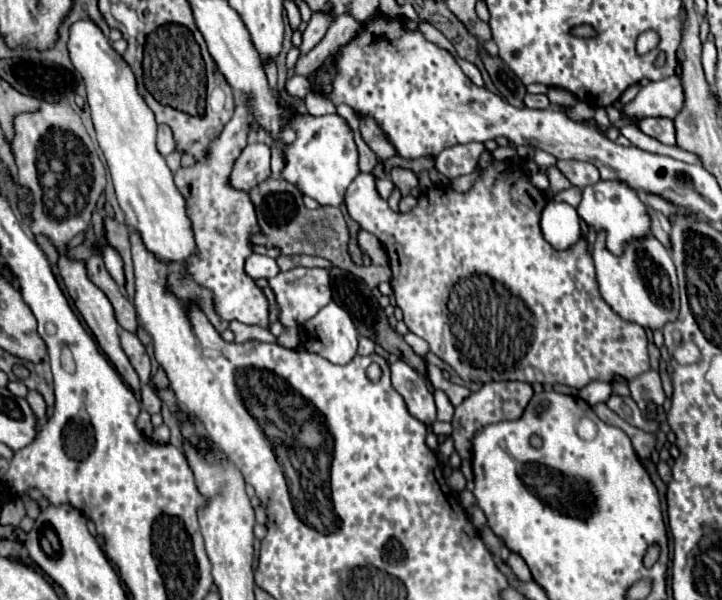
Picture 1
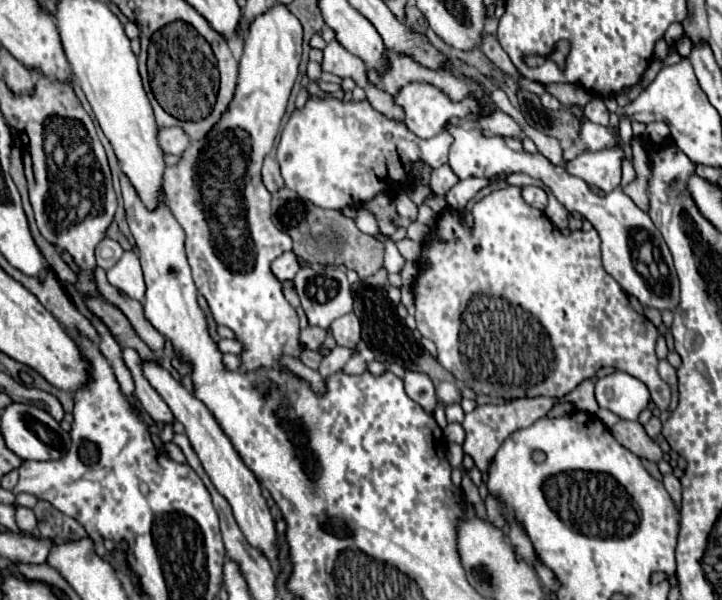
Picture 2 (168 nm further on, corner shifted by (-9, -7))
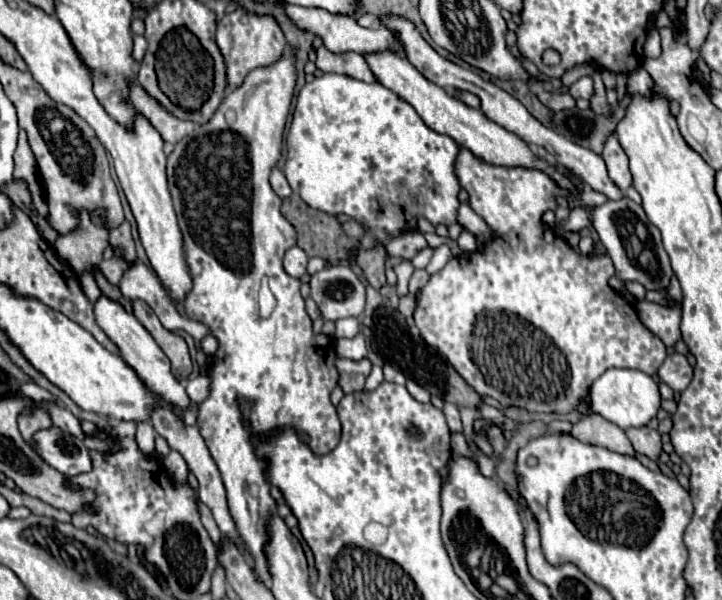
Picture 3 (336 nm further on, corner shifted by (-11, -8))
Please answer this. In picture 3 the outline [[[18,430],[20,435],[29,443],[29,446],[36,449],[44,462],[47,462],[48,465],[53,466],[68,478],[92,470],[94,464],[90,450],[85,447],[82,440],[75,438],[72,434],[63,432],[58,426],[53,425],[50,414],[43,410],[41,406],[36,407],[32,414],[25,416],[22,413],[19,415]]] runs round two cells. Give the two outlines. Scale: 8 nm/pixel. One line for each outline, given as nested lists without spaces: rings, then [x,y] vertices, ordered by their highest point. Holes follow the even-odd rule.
[[[41,406],[34,409],[34,413],[25,416],[20,414],[18,417],[18,430],[21,436],[29,443],[31,448],[36,449],[34,436],[36,431],[45,430],[47,427],[53,427],[53,421],[50,414],[43,410]]]
[[[58,426],[36,431],[34,441],[40,458],[68,478],[92,470],[90,450],[82,440],[63,432]]]

